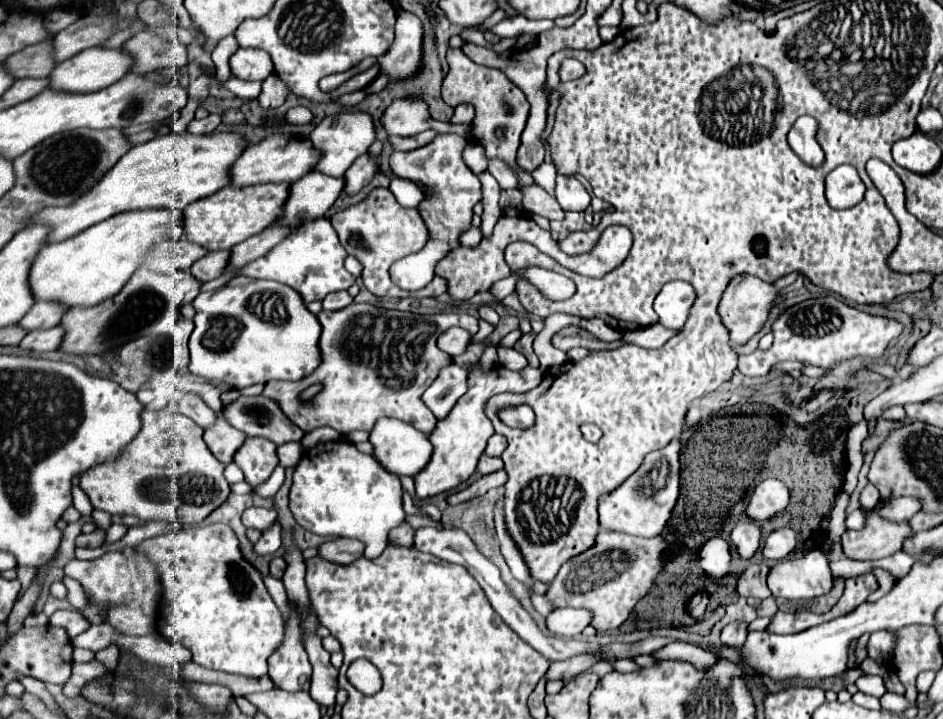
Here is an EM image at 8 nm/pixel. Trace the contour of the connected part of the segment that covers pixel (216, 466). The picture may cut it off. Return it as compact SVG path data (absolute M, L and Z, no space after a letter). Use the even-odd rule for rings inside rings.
M168 408L142 412L142 428L138 436L110 462L96 464L80 476L80 488L88 494L94 508L108 514L132 514L146 522L166 520L170 524L200 524L208 514L222 506L230 496L230 484L224 478L226 464L212 456L202 440L202 428L182 414L172 414Z

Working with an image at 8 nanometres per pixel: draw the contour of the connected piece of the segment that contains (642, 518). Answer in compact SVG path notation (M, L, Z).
M680 438L672 440L666 448L658 452L650 452L642 466L612 494L600 498L600 528L616 530L632 536L656 536L660 534L668 520L672 518L672 510L676 506L680 492Z

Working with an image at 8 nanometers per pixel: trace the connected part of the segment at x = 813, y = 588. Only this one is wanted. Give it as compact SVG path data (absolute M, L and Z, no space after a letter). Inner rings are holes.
M820 548L770 568L768 586L780 598L812 598L828 592L828 562Z

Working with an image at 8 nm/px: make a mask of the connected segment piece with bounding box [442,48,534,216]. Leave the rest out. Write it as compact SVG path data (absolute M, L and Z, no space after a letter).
M460 48L448 50L446 60L448 60L450 72L442 82L442 100L452 108L456 108L458 104L472 104L474 106L476 116L472 120L472 140L482 144L488 160L498 158L498 160L506 162L506 166L518 176L518 186L502 192L500 208L506 216L520 216L520 212L522 212L522 190L526 186L534 184L530 172L522 170L516 164L516 150L520 146L520 134L526 126L526 118L528 118L528 110L530 110L528 100L524 98L524 92L518 86L508 82L504 72L472 62Z

